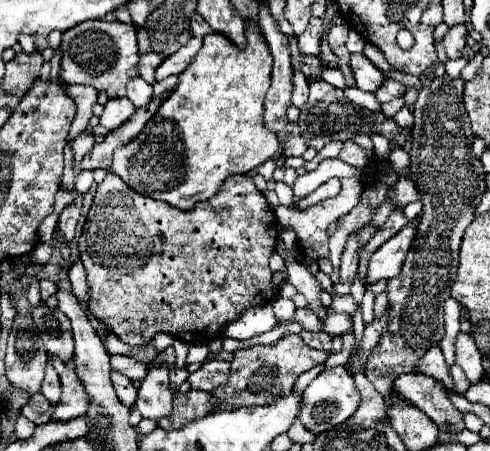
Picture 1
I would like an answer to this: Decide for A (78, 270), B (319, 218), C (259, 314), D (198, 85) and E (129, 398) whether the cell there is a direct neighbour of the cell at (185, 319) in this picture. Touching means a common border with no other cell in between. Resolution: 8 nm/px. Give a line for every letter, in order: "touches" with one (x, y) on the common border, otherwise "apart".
A: touches (86, 279)
B: touches (275, 216)
C: touches (242, 314)
D: touches (167, 202)
E: apart

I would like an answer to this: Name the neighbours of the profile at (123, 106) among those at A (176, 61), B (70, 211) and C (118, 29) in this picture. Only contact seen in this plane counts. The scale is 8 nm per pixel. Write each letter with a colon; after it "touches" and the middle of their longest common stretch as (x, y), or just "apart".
A: apart
B: apart
C: touches (117, 97)

